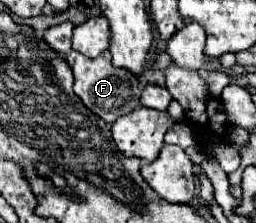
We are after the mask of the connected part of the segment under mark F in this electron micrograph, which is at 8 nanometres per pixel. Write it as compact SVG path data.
M110 51L102 53L96 59L88 59L84 55L78 55L74 65L74 93L84 101L84 105L102 117L106 123L114 123L118 117L130 113L134 107L140 107L140 97L134 101L132 95L140 95L140 81L134 73L128 69L118 69L110 61Z

